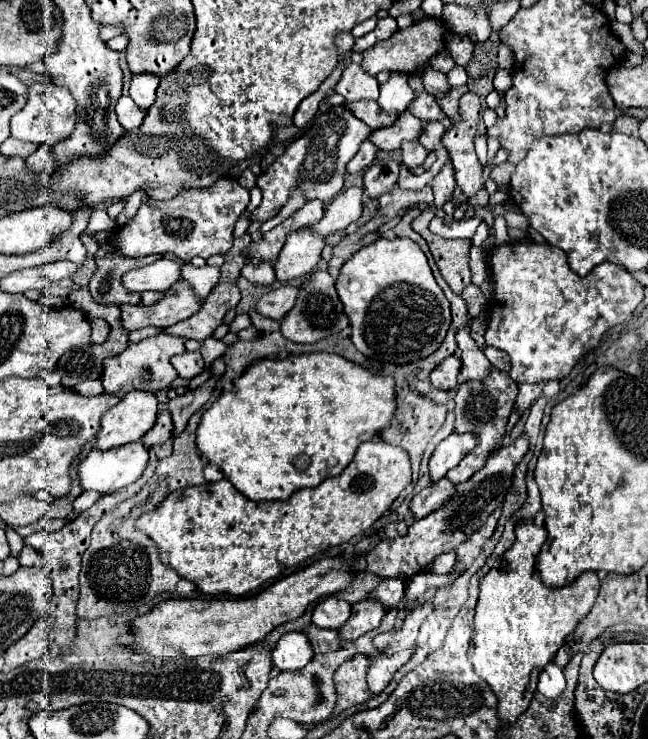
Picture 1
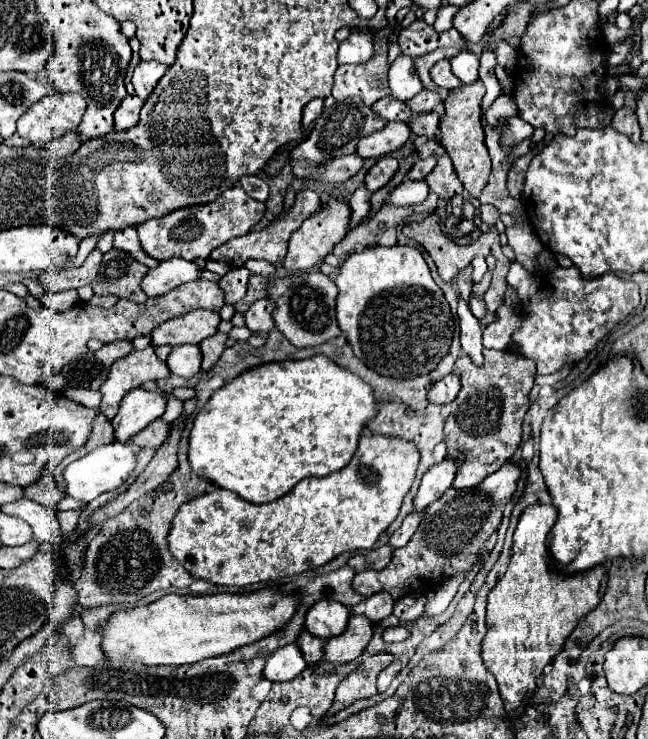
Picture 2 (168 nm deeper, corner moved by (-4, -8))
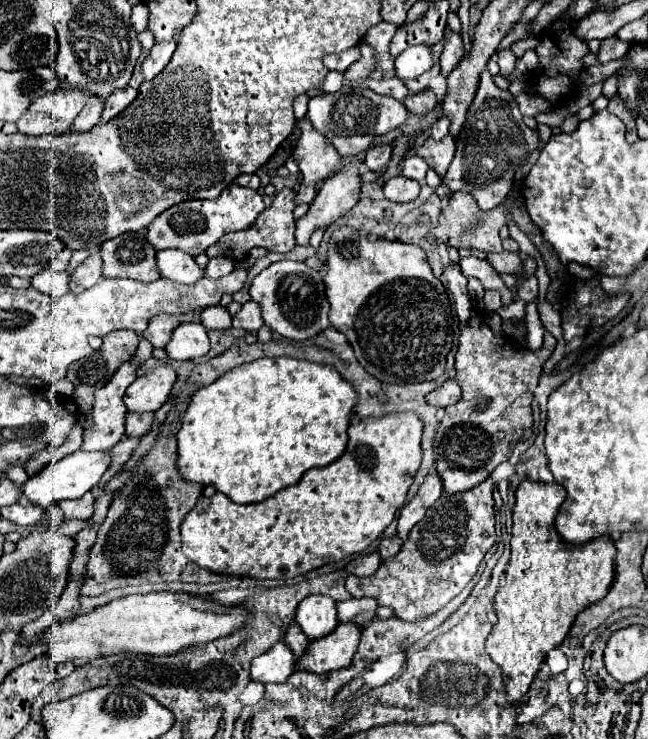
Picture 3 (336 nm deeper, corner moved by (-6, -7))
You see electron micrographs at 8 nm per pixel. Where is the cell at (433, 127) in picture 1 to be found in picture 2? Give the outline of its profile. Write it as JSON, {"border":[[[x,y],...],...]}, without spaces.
{"border":[[[435,112],[415,116],[413,120],[409,120],[409,128],[417,136],[425,136],[425,138],[437,140],[439,138],[439,116]]]}

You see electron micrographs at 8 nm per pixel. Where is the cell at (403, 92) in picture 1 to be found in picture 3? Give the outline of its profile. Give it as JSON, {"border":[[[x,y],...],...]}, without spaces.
{"border":[[[413,45],[405,49],[397,59],[395,59],[395,71],[397,77],[407,81],[407,79],[417,79],[419,75],[427,73],[435,65],[433,51],[427,45]]]}

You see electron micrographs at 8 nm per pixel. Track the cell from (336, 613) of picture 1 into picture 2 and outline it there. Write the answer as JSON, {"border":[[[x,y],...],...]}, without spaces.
{"border":[[[319,600],[307,612],[305,628],[313,636],[329,640],[329,638],[339,636],[341,632],[345,632],[347,624],[349,624],[349,618],[351,618],[351,614],[349,614],[349,610],[341,602]]]}

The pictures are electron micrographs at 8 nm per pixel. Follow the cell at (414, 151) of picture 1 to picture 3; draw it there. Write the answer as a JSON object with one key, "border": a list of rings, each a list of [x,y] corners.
{"border":[[[439,117],[433,125],[431,125],[431,137],[433,139],[443,139],[449,133],[449,119],[447,117]]]}

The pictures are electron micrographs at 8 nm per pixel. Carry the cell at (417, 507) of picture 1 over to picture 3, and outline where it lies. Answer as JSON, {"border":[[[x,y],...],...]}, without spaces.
{"border":[[[393,537],[393,539],[383,539],[383,541],[379,543],[379,549],[377,549],[381,561],[391,559],[391,557],[401,549],[401,543],[403,543],[403,541],[397,539],[397,537]]]}

